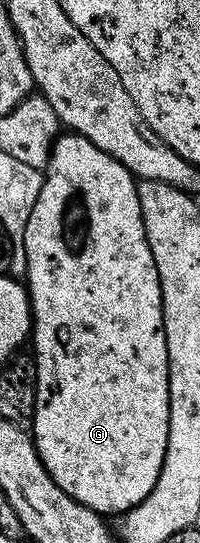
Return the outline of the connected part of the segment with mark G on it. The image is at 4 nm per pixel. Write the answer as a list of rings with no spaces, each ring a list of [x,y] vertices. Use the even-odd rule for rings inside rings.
[[[72,133],[58,134],[49,154],[49,163],[43,168],[45,180],[35,200],[35,209],[27,217],[27,229],[23,233],[23,249],[27,253],[27,269],[23,276],[29,293],[31,312],[32,354],[37,365],[37,396],[31,438],[39,453],[39,461],[47,469],[51,481],[63,489],[84,507],[90,507],[102,517],[120,516],[131,510],[159,481],[163,461],[167,453],[169,436],[169,358],[167,357],[167,337],[163,325],[161,308],[161,286],[159,269],[155,269],[155,257],[151,257],[151,245],[147,245],[147,233],[143,229],[143,213],[139,209],[138,180],[111,153],[103,153],[99,145],[91,145],[87,137]]]

